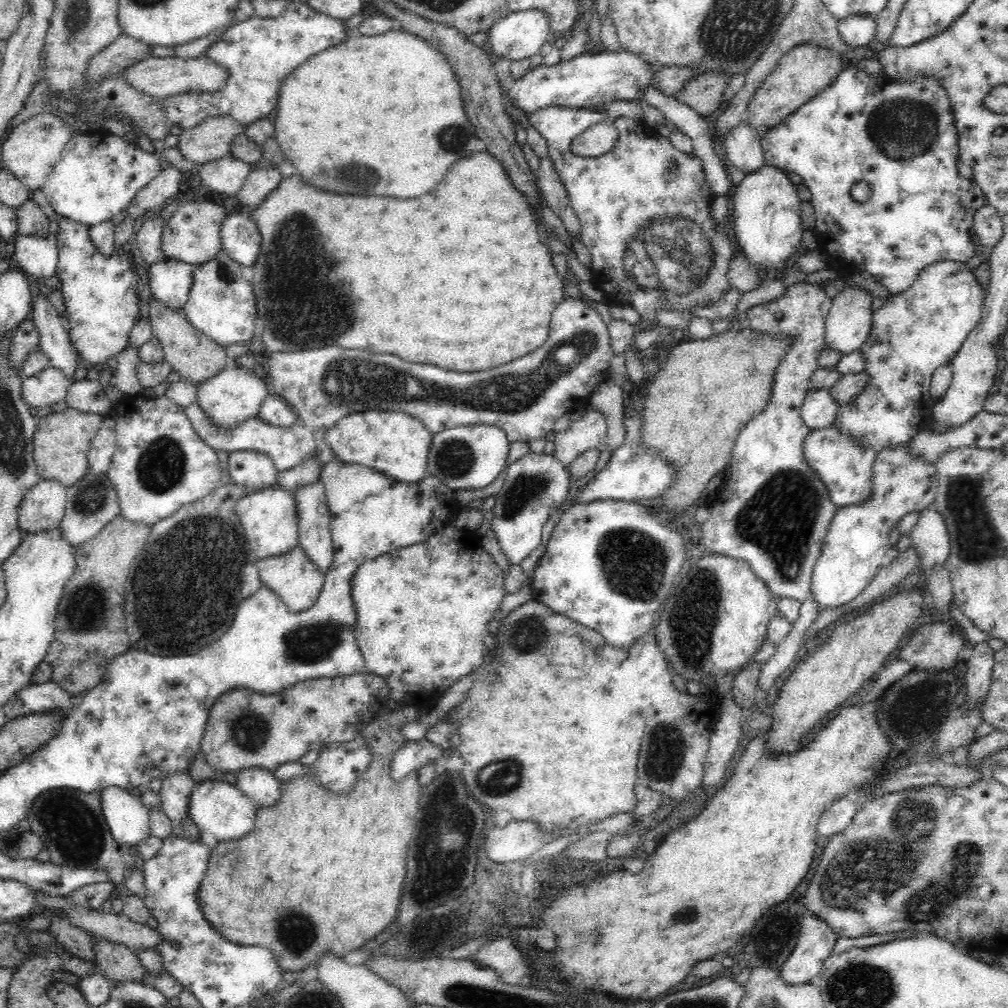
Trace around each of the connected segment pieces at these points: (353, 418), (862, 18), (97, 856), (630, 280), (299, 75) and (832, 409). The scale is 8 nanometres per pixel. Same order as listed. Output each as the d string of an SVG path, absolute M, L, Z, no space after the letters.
M366 410L349 414L324 430L324 442L338 461L366 466L404 482L418 482L427 475L427 454L432 437L424 423L400 411Z
M852 14L837 23L841 39L850 48L868 46L876 33L875 20L869 14Z
M68 788L50 789L42 793L28 813L31 831L40 837L43 857L56 866L106 871L108 880L118 885L126 874L134 870L136 862L132 846L118 842L107 825L102 807L101 793L82 794Z
M556 106L538 110L529 118L530 128L546 139L549 160L554 164L571 207L579 217L581 242L590 251L592 258L592 283L605 293L605 299L637 310L644 320L643 326L655 324L656 310L660 310L660 297L664 292L659 288L641 288L635 278L625 271L626 249L631 245L630 242L638 238L646 222L662 218L686 218L700 226L702 236L712 247L712 260L708 274L694 288L682 294L677 294L675 290L668 292L673 299L669 306L680 310L691 308L693 312L707 305L712 307L712 302L716 303L728 290L726 270L730 260L737 254L724 232L716 234L714 221L710 217L710 206L715 196L704 181L702 162L695 155L687 156L674 149L669 140L646 122L634 122L628 117L616 118L615 128L619 137L607 154L595 158L574 155L571 149L573 138L608 118L606 111Z
M396 28L395 30L379 34L378 36L364 36L358 30L343 38L336 46L330 46L314 56L310 56L306 62L302 62L298 68L292 70L286 78L282 78L278 88L278 109L274 120L273 137L282 151L285 161L294 167L302 181L310 186L316 186L320 190L328 190L334 194L354 194L354 196L396 196L396 198L416 198L420 194L426 194L432 190L448 172L448 168L460 160L476 152L476 132L466 117L463 109L458 81L454 77L452 67L442 53L438 52L423 38L408 31Z
M828 389L810 391L801 408L802 421L810 431L830 427L834 423L838 407Z

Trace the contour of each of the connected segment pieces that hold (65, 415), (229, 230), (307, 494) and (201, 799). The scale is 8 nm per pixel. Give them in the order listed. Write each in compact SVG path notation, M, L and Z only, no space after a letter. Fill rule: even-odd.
M68 409L40 418L33 434L33 457L44 480L57 480L66 488L76 484L88 472L87 454L93 438L102 426L102 415Z
M248 212L228 215L223 222L222 249L234 262L242 266L253 266L261 251L262 234Z
M321 480L299 488L295 493L299 524L299 546L326 578L334 560L330 515Z
M204 781L193 788L189 815L201 832L210 832L218 842L233 841L246 836L255 825L257 807L237 785L226 782Z

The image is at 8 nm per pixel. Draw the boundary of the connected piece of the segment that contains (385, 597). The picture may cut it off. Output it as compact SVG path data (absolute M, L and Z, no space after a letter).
M452 524L422 542L398 548L363 562L351 579L356 614L354 639L364 659L366 673L386 679L389 696L403 706L424 712L469 672L482 668L486 626L494 620L505 596L505 574L482 544L476 530Z

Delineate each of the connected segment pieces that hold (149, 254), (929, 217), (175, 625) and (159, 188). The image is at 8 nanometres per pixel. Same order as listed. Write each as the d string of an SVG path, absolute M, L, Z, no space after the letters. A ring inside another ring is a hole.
M157 213L155 217L143 223L138 234L133 237L134 252L148 266L166 260L162 252L162 234L167 220Z
M852 66L844 70L820 94L800 106L793 114L786 117L781 124L774 125L762 135L761 144L765 154L765 165L780 169L788 169L802 179L802 183L810 191L810 203L813 206L816 220L812 232L817 239L818 250L827 256L829 266L841 272L854 269L869 272L884 286L890 295L906 290L925 266L940 262L954 261L965 263L977 254L976 246L971 240L973 234L974 213L986 203L985 194L970 179L964 179L957 172L957 157L959 157L958 132L955 128L954 116L946 91L932 77L918 77L908 83L894 80L885 73L879 75L867 74L862 69ZM863 182L872 190L871 196L862 203L852 198L850 190L854 184Z
M230 482L220 484L210 494L184 505L168 518L150 526L150 534L130 567L128 582L125 584L124 610L128 614L130 645L158 657L190 656L198 650L217 642L230 628L238 604L248 600L260 590L261 580L244 578L242 572L248 568L248 549L245 530L235 511L241 498L250 490Z
M176 167L165 168L156 180L152 180L134 195L131 203L125 208L126 215L135 220L144 216L148 210L158 211L163 208L166 201L177 194L180 178Z

